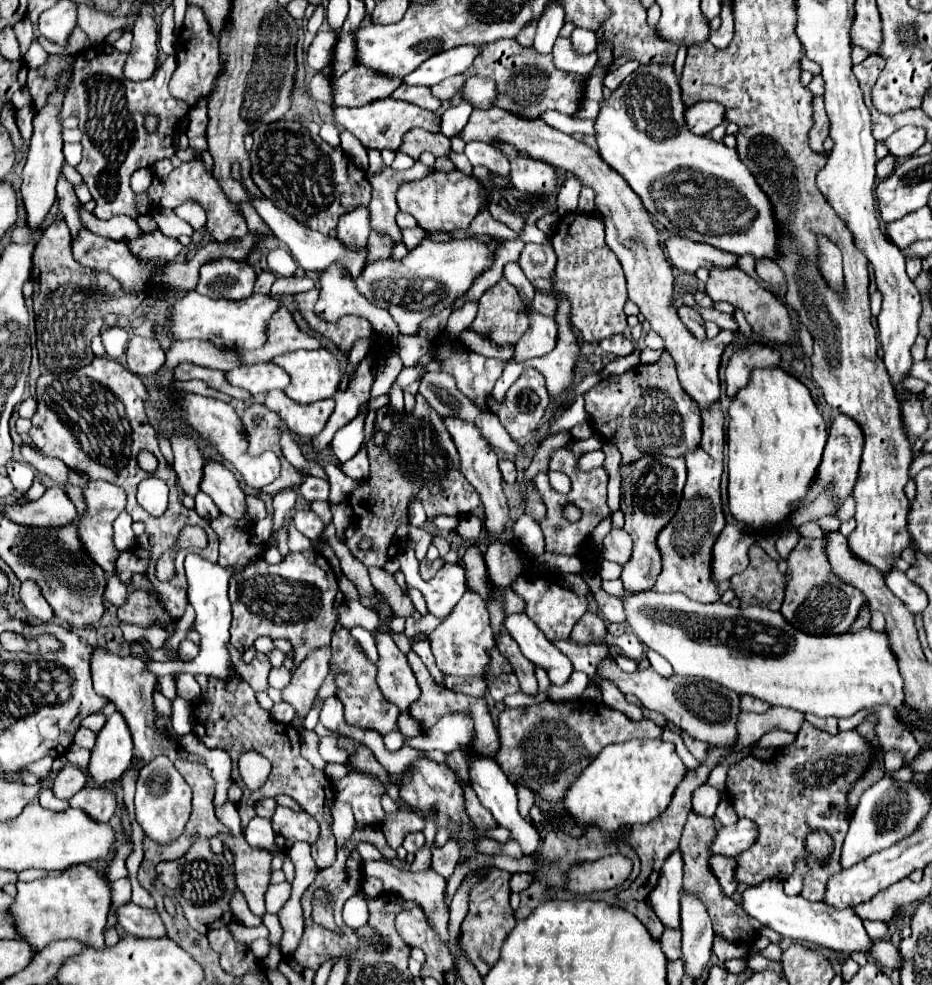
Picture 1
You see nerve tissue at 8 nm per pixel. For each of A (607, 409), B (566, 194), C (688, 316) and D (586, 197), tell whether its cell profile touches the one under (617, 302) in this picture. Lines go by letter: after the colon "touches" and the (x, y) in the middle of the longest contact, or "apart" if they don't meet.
A: apart
B: touches (568, 212)
C: apart
D: touches (583, 212)

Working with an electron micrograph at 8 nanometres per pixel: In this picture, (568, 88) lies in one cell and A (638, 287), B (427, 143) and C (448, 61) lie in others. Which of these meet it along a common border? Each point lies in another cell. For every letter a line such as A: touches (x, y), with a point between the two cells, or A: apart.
A: touches (515, 114)
B: apart
C: touches (461, 73)

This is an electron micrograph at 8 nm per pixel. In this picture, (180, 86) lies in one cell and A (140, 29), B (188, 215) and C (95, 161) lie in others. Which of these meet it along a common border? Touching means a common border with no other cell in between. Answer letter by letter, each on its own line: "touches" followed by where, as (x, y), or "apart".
A: apart
B: apart
C: touches (168, 85)

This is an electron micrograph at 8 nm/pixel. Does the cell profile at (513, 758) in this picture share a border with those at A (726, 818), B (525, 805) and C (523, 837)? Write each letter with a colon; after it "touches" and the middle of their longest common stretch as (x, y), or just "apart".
A: apart
B: touches (526, 786)
C: touches (504, 772)

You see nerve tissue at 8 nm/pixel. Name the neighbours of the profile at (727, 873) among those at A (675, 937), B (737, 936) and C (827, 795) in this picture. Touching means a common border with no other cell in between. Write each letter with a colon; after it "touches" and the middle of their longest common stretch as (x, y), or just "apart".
A: apart
B: touches (717, 877)
C: touches (734, 873)

